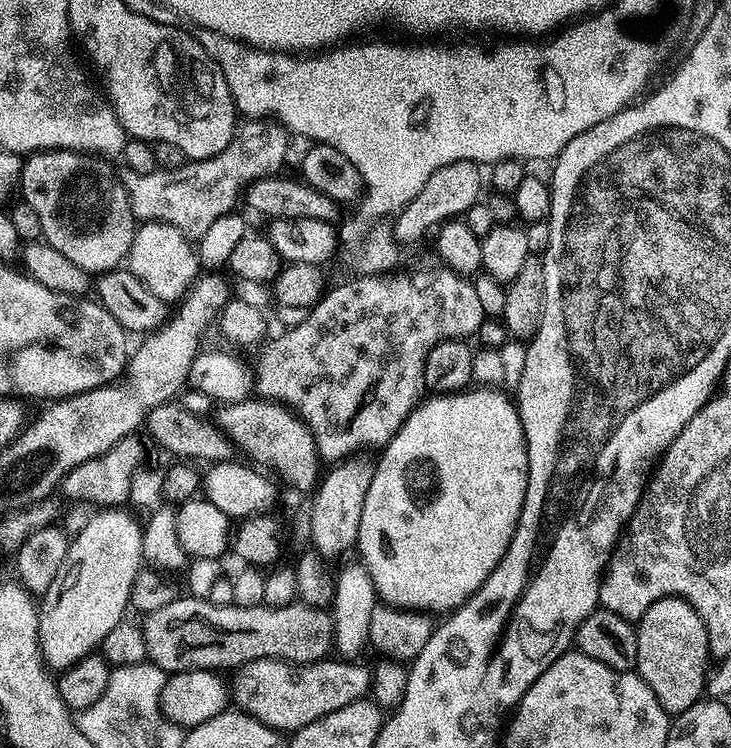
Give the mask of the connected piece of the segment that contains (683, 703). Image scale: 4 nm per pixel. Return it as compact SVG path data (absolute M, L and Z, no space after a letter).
M667 596L646 610L635 629L638 638L635 671L639 672L646 686L654 690L654 698L658 698L658 702L670 714L682 713L698 703L706 692L710 653L704 620L696 613L694 606L679 596Z

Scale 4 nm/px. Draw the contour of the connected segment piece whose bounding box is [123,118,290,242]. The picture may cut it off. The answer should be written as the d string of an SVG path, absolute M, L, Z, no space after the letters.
M271 118L245 119L235 129L232 141L226 147L201 160L188 160L177 168L156 166L152 172L129 171L123 177L128 189L128 201L137 221L153 224L169 224L189 240L196 242L206 233L215 219L231 213L237 206L236 199L253 180L263 176L275 176L280 163L288 154L290 133L282 124Z

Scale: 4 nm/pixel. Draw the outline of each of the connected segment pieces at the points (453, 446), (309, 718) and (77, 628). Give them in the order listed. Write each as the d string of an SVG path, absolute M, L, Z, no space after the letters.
M476 386L462 392L433 395L428 398L432 400L425 399L408 415L406 422L398 430L398 434L394 434L392 441L385 444L379 453L380 461L374 464L370 486L366 490L365 501L362 502L361 521L358 523L354 548L355 551L360 551L363 568L369 574L377 597L385 605L425 614L451 613L462 607L486 582L486 578L490 578L490 574L496 569L498 562L502 562L502 558L514 538L518 518L524 509L526 486L528 485L528 444L524 440L520 410L509 397L508 401L502 393L504 392L494 388Z
M272 657L254 659L239 665L235 674L234 686L230 688L235 707L277 732L296 731L350 702L365 699L372 685L372 671L368 666L341 658L325 658L306 664Z
M116 506L97 511L100 513L90 517L81 526L80 533L71 537L61 569L39 601L37 636L40 654L49 669L63 670L78 663L83 656L93 655L99 649L102 638L106 638L106 634L110 634L110 630L125 619L124 608L129 607L128 594L135 576L142 569L143 534L141 521L136 521L128 512L120 511L124 510Z

